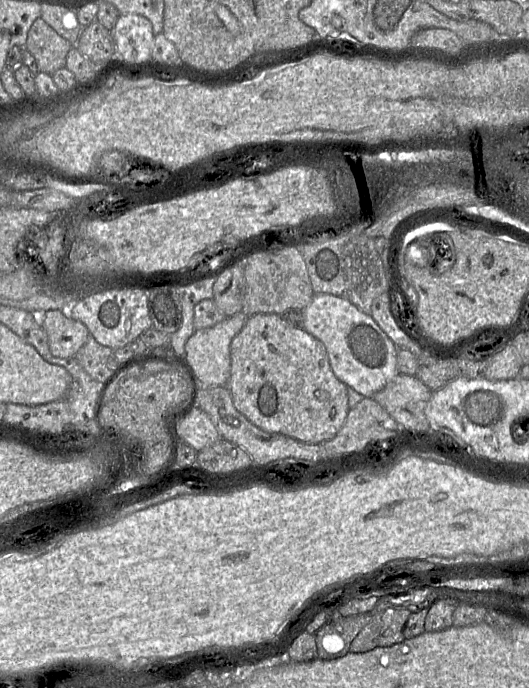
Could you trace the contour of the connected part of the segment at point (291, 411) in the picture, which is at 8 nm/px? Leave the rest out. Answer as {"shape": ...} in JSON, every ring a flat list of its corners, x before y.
{"shape":[[254,314,233,338,230,357,230,377,226,387,235,408,257,427,307,443,323,443,334,438,343,426,350,410,348,386,332,371,323,342,305,329,293,326,280,314]]}

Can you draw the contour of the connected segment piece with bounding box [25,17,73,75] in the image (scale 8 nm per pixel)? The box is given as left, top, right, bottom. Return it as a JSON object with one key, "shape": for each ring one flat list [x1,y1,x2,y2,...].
{"shape":[[41,17,31,25,25,49,35,58,38,71,52,75,66,65,68,52,73,45,60,36]]}

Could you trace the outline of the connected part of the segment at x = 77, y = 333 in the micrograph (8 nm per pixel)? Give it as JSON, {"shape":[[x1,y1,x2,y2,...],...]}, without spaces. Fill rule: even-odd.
{"shape":[[61,310,46,311,42,315,42,327,48,336,51,353,59,358,74,357,90,335,88,328,81,321,65,316]]}

